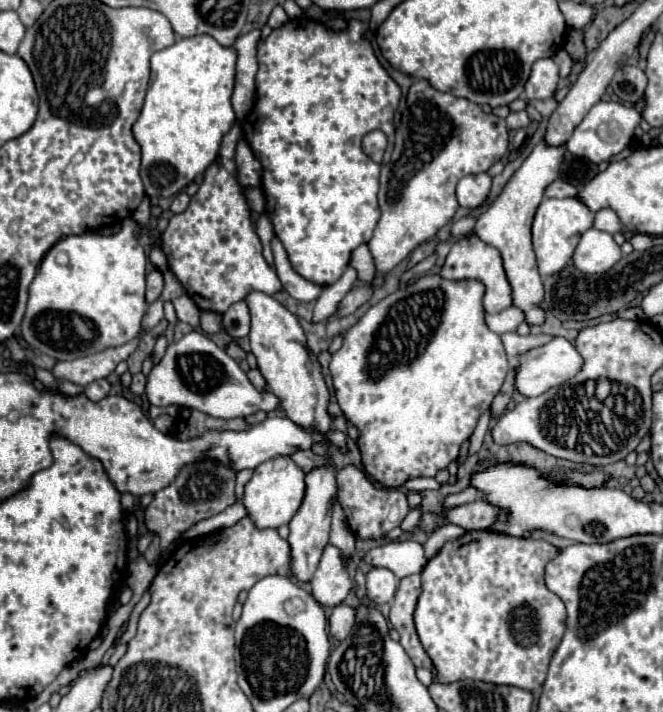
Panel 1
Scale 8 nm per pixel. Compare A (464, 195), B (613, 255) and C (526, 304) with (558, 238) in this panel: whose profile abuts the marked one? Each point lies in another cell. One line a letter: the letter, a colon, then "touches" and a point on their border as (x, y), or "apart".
A: apart
B: touches (578, 242)
C: touches (531, 241)

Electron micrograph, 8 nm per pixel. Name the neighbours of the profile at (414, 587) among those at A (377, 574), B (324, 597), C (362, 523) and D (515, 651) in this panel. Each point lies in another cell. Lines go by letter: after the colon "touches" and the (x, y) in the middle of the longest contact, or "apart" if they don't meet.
A: touches (394, 593)
B: apart
C: apart
D: touches (415, 627)

